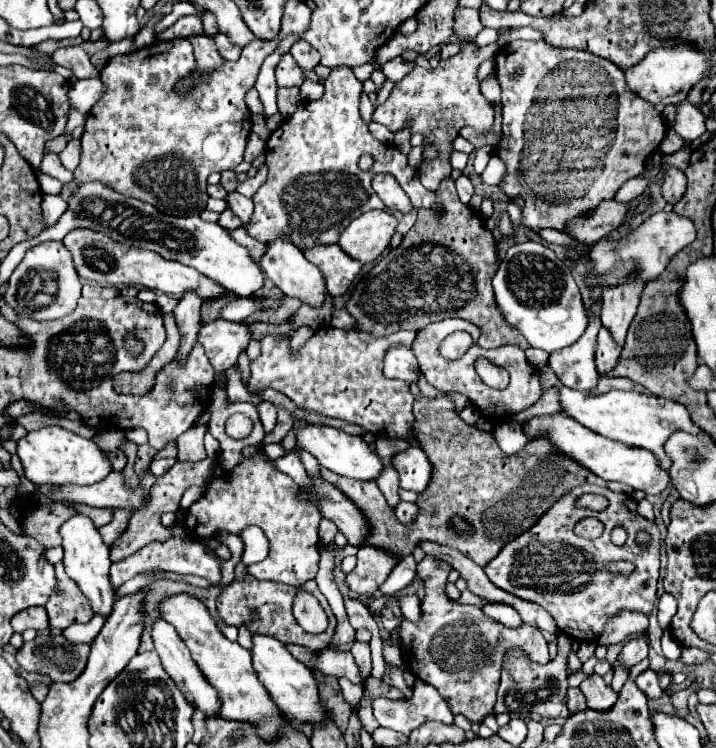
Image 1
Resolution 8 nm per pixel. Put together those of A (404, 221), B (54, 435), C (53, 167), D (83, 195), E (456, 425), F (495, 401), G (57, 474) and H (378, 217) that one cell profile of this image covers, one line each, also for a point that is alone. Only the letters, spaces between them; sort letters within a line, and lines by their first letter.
A
B G
C
D
E
F
H

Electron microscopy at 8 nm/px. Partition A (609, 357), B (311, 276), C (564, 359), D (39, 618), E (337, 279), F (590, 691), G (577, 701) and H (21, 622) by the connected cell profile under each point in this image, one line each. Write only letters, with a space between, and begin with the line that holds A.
A
B
C
D H
E
F
G

